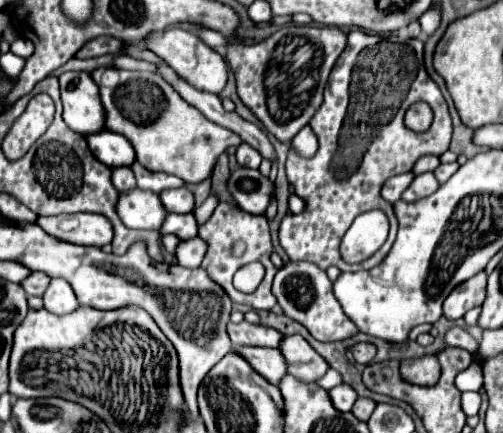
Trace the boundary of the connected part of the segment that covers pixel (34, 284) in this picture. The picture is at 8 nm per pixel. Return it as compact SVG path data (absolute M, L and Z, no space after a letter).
M32 273L28 279L22 281L26 295L36 295L36 297L42 297L48 285L50 285L50 277L46 277L44 273Z

